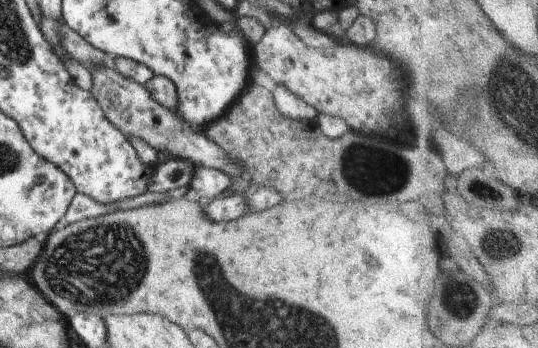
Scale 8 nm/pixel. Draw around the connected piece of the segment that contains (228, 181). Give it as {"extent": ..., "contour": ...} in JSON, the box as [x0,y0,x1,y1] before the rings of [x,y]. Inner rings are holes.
{"extent":[190,165,233,201],"contour":[[[195,165],[193,180],[190,186],[199,192],[200,198],[207,198],[209,201],[223,196],[231,186],[233,186],[232,177],[221,170],[207,168],[205,165]]]}

